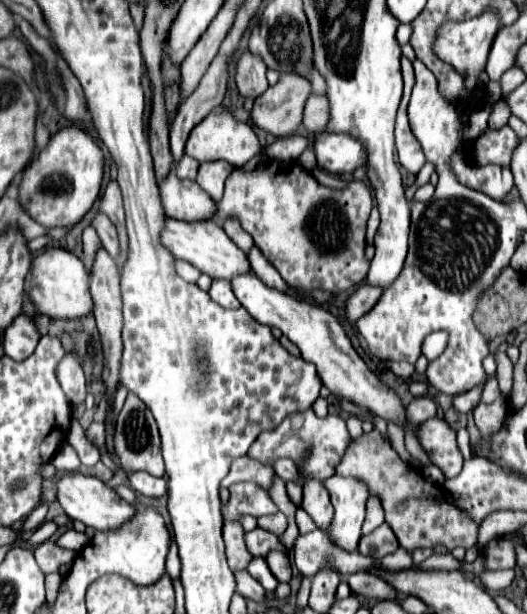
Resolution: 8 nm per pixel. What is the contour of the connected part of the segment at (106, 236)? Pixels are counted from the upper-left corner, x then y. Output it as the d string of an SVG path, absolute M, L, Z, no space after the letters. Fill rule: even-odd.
M97 213L97 217L91 221L91 225L97 231L101 245L109 251L109 255L113 255L117 259L117 231L115 231L113 223L109 221L109 217L105 217L105 213Z

